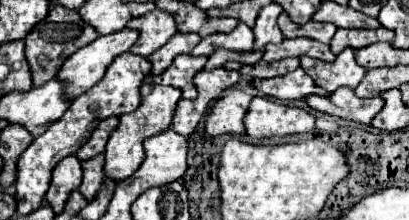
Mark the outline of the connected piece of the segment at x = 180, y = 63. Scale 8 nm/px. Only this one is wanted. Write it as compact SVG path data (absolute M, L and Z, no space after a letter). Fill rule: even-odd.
M182 54L178 56L170 68L158 76L148 74L146 82L154 82L154 84L166 84L166 86L174 86L182 92L182 98L196 98L196 86L192 82L194 74L200 72L206 64L204 56L192 56L192 54Z

